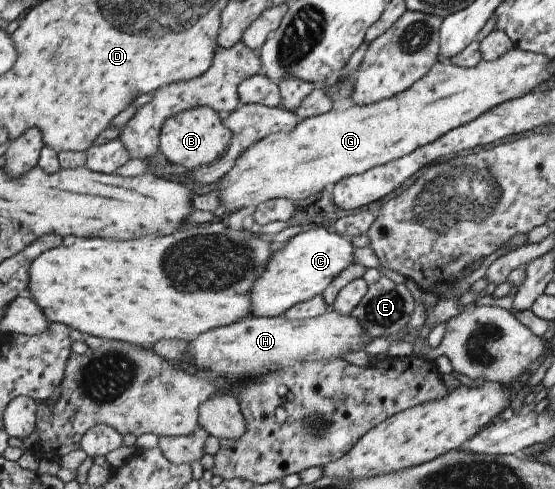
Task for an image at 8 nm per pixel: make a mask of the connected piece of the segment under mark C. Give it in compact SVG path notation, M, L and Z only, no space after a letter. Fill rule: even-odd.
M320 227L292 237L282 249L274 251L270 261L266 263L264 273L258 277L258 281L254 281L250 289L252 316L283 316L290 307L322 295L335 277L348 265L355 263L356 247L350 240Z

